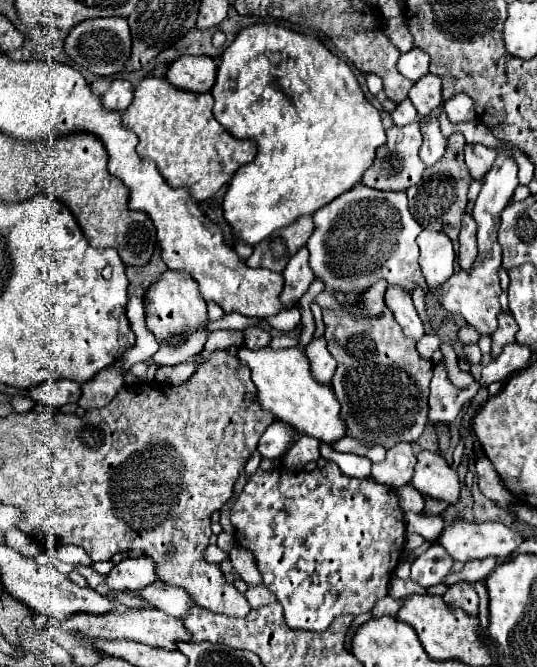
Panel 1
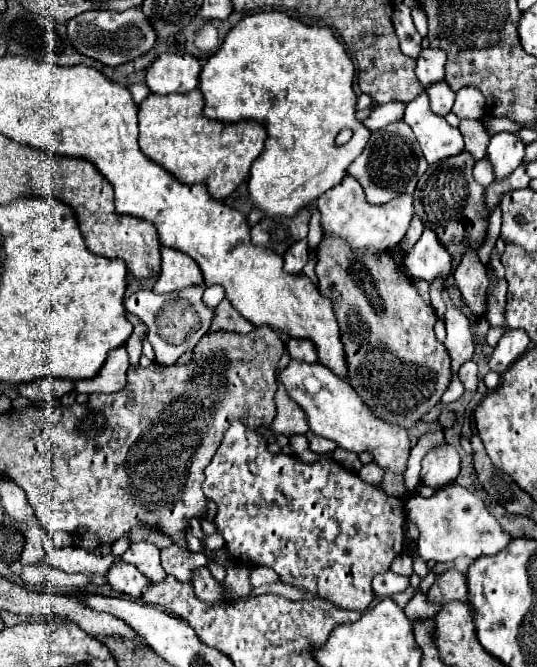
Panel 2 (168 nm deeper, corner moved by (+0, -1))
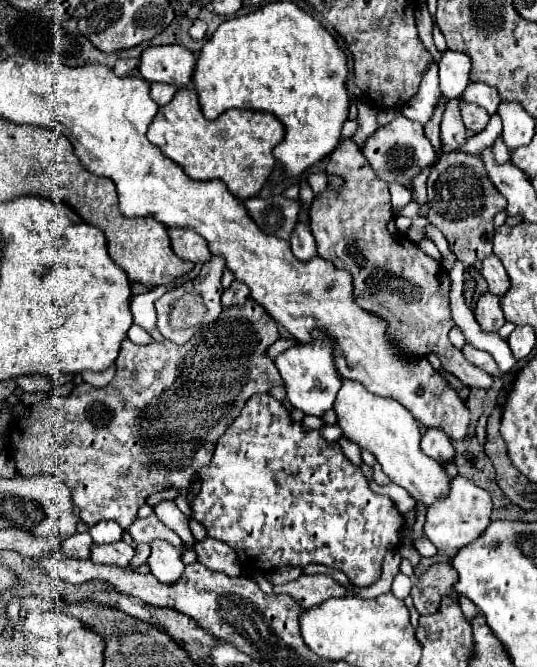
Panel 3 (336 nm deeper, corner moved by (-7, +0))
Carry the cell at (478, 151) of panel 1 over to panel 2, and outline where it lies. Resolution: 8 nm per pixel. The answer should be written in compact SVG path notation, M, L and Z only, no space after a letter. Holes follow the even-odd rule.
M463 119L459 125L459 131L465 137L465 151L469 151L475 161L481 161L487 153L487 141L491 139L483 123L475 119Z

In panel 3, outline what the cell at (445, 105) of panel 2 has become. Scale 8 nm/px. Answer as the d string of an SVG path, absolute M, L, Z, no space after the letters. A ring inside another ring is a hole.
M450 100L446 104L446 112L442 118L442 144L446 152L458 152L462 148L462 144L468 138L468 132L462 124L460 118L460 110L458 110L458 100Z

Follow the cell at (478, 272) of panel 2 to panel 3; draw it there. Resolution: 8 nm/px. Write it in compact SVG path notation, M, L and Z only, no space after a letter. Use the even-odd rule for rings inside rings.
M490 292L480 296L476 310L474 310L474 316L476 316L476 320L484 332L498 332L506 322L498 296L494 296Z

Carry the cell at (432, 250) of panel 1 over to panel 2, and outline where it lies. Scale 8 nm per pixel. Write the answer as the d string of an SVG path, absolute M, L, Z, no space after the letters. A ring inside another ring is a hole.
M425 229L421 239L407 253L405 267L409 277L419 277L427 283L441 279L445 283L451 273L451 253L443 249L439 237L435 237L431 229Z

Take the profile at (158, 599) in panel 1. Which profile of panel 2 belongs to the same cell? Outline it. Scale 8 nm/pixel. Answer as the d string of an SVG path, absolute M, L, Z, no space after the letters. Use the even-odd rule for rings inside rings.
M123 561L113 563L111 569L107 571L105 579L113 587L113 591L135 597L135 599L141 599L143 589L147 589L147 585L151 585L147 581L147 577L135 569L135 565L129 565Z

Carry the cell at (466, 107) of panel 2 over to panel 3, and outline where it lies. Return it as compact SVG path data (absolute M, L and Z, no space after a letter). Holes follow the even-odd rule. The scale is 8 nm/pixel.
M472 82L466 88L466 92L462 94L462 98L466 102L474 102L474 104L486 108L488 114L494 114L496 108L498 108L498 104L500 104L500 96L498 96L496 88L486 86L486 84L480 84L480 82Z

